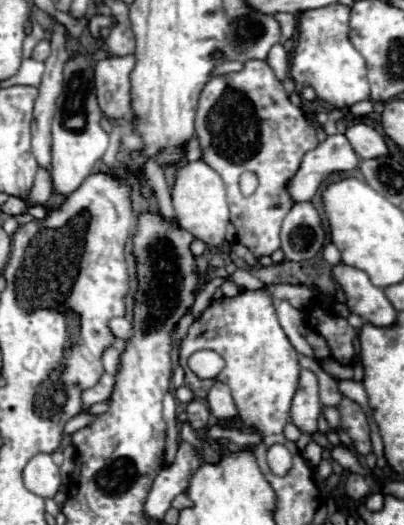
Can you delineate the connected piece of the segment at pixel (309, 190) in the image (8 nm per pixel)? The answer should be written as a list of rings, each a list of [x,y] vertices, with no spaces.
[[[333,134],[303,156],[301,168],[289,182],[289,194],[295,202],[311,200],[327,176],[333,172],[349,172],[357,166],[359,156],[347,142],[345,134]]]

